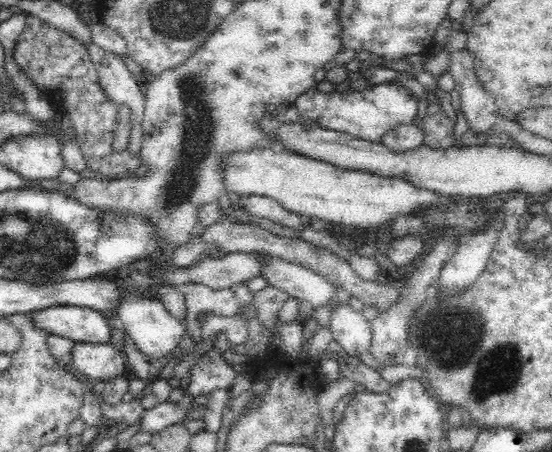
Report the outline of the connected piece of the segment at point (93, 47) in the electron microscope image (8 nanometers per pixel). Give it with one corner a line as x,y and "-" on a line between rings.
93,42
86,44
86,51
90,55
94,68
98,71
100,87
106,92
107,98
118,106
126,105
131,111
131,139
127,148
132,155
138,157
141,150
141,127
145,112
144,87
126,69
121,55
104,50

